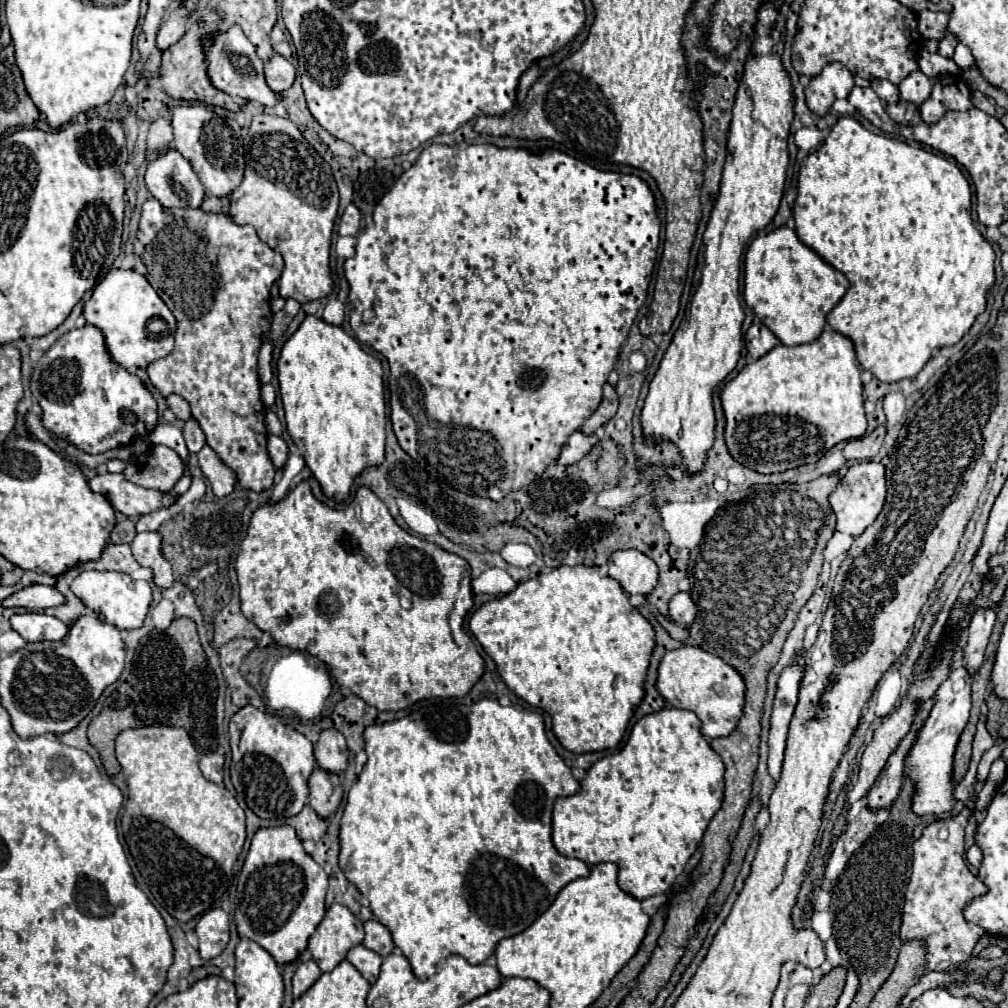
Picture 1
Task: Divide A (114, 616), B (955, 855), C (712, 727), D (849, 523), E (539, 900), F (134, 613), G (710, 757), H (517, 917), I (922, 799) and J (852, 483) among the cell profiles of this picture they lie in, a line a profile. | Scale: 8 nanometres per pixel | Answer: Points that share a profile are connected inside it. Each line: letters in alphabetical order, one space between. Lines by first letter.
A F
B
C
D J
E H
G
I

